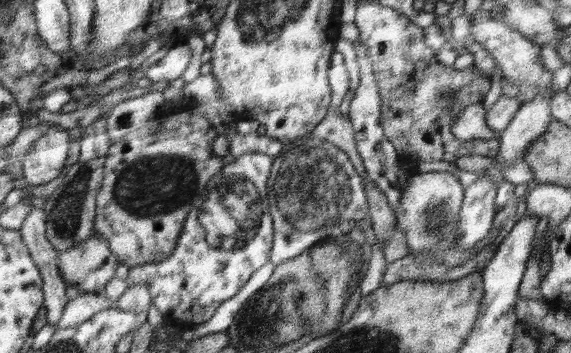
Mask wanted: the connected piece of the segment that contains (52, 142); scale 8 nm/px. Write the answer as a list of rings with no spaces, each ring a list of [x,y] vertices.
[[[54,124],[31,143],[27,155],[22,160],[22,168],[27,184],[37,186],[55,180],[65,169],[69,148],[69,134]]]

